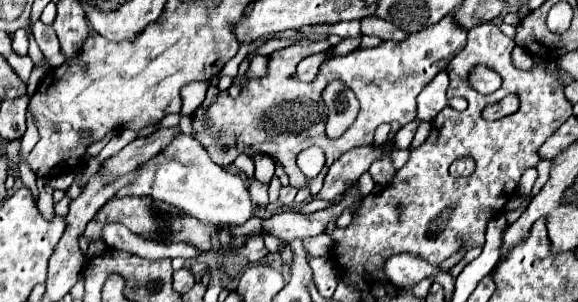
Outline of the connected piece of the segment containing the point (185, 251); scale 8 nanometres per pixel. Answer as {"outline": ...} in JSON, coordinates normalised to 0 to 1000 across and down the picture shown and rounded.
{"outline":[[[187,742],[176,762],[180,795],[190,821],[201,828],[215,828],[221,841],[235,841],[242,854],[256,854],[256,861],[273,861],[273,854],[343,854],[346,834],[332,815],[325,815],[325,801],[304,801],[304,808],[253,808],[249,788],[228,775],[215,742]]]}

